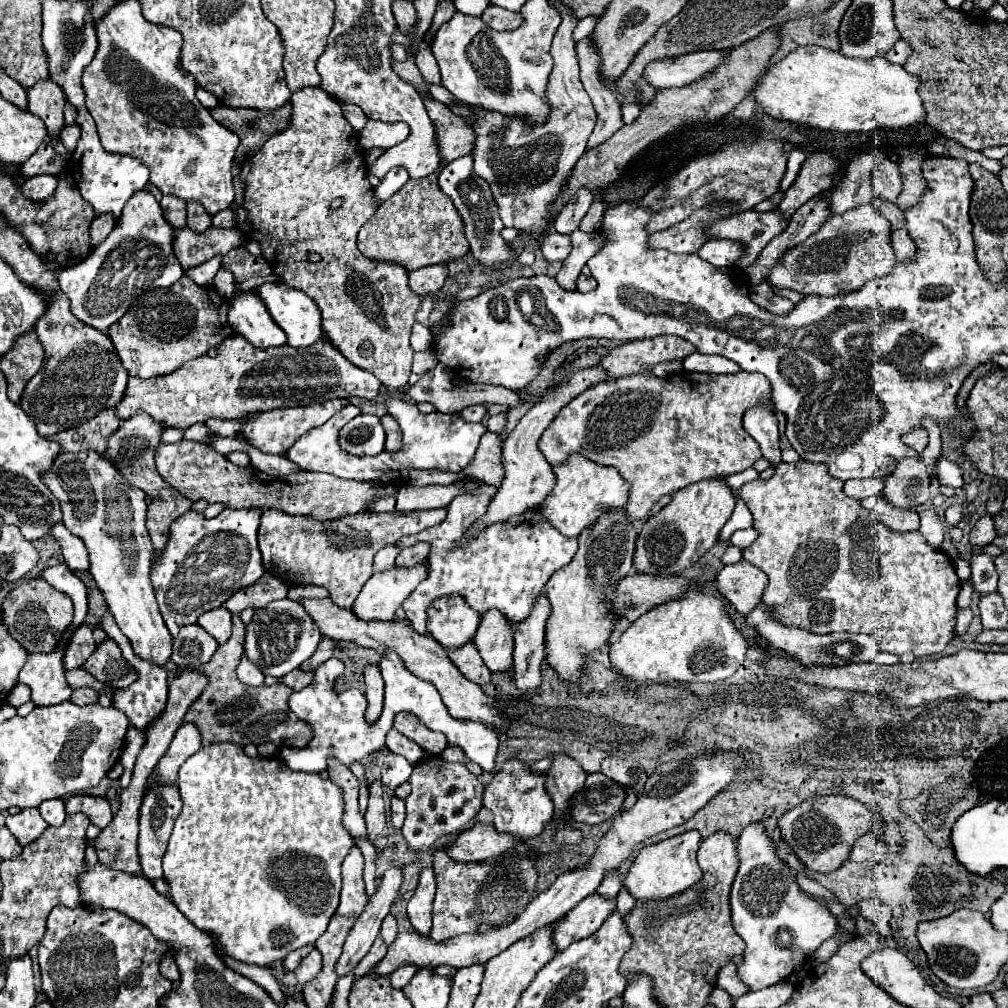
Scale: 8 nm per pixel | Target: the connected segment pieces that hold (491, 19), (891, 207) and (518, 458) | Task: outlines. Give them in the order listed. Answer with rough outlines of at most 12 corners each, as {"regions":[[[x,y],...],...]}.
{"regions":[[[490,5],[482,17],[496,31],[516,29],[520,13]],[[872,199],[874,207],[892,223],[906,229],[906,217],[896,203]],[[600,365],[548,387],[502,443],[504,479],[468,531],[538,507],[554,487],[538,441],[588,387]]]}

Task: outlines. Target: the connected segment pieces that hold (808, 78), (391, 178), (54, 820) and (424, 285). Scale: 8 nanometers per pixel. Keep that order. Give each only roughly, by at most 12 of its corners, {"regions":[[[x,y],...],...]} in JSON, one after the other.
{"regions":[[[798,47],[756,87],[764,113],[842,133],[926,121],[884,55]],[[394,167],[376,187],[378,199],[386,201],[410,179],[406,169]],[[42,801],[40,815],[48,825],[62,825],[64,801]],[[426,265],[410,273],[408,285],[418,295],[436,295],[448,267]]]}

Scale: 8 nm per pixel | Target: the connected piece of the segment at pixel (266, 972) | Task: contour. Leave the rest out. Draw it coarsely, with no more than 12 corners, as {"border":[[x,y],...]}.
{"border":[[224,957],[238,973],[254,979],[270,993],[276,1003],[284,1005],[280,983],[272,969],[254,969],[238,965]]}

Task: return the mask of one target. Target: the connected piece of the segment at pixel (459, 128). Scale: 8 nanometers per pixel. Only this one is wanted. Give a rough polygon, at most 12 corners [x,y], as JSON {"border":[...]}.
{"border":[[424,97],[442,163],[472,153],[476,131],[446,105]]}

